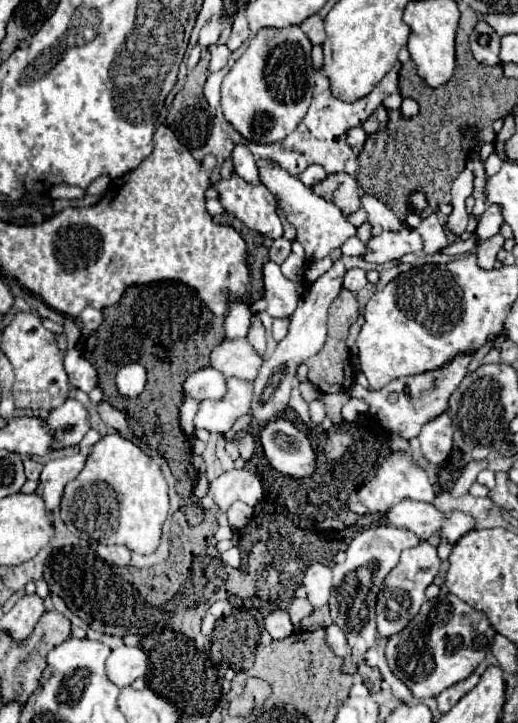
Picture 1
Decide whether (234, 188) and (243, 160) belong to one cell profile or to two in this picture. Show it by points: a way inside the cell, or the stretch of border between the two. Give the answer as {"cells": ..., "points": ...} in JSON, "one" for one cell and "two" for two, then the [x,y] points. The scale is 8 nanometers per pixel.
{"cells":"two","points":[[235,173],[238,176],[240,176],[240,178],[243,178],[246,182],[248,182],[248,184],[258,185],[261,183]]}

